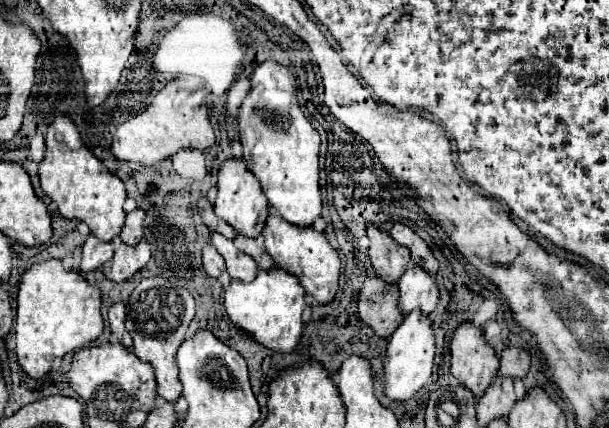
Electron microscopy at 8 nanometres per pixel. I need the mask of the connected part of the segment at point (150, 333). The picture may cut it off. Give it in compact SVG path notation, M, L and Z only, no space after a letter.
M159 276L141 280L135 286L133 294L129 296L125 326L135 342L133 352L137 358L153 366L155 378L157 378L157 394L171 404L175 404L177 398L181 396L181 382L177 378L175 354L185 340L185 332L193 316L195 316L195 300L189 294L189 290L175 286L169 280Z

